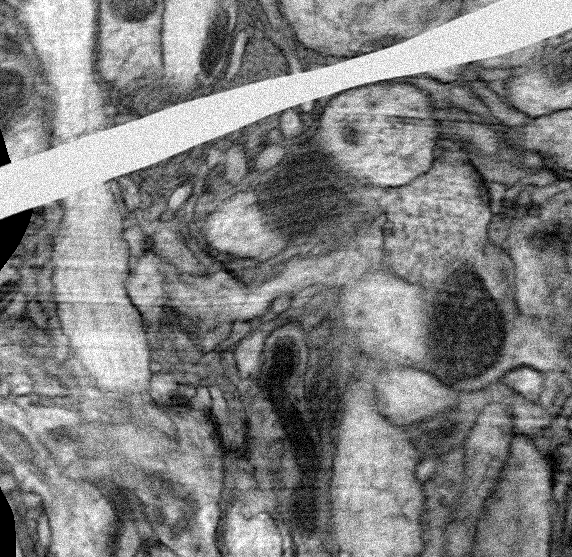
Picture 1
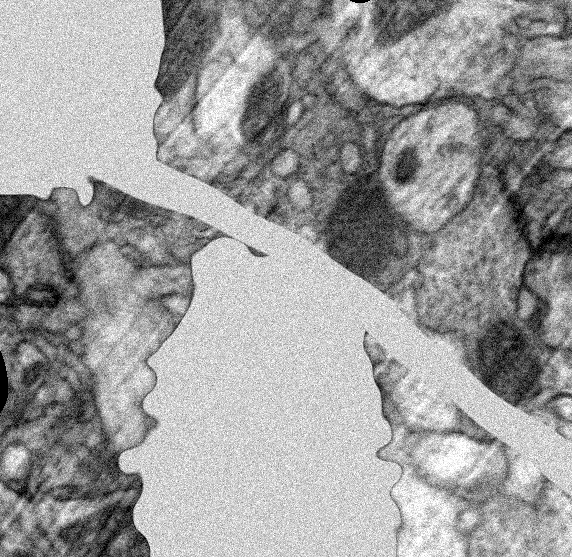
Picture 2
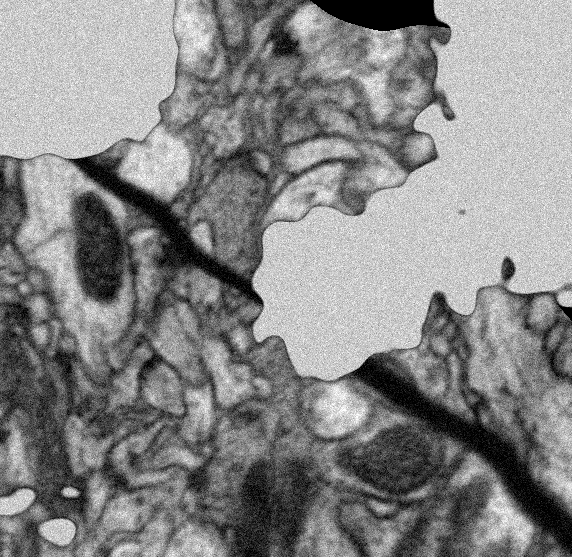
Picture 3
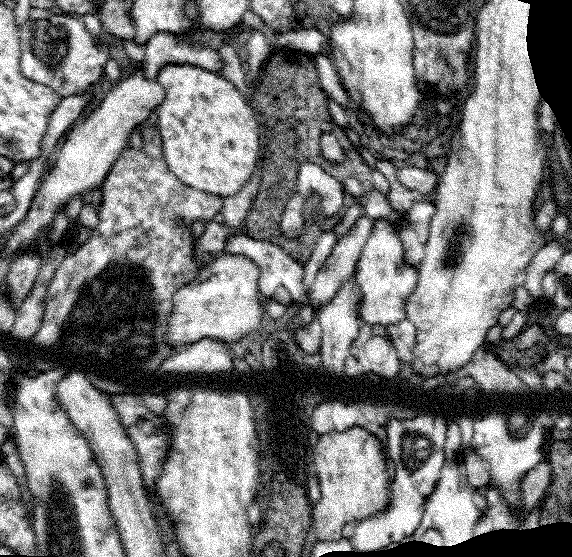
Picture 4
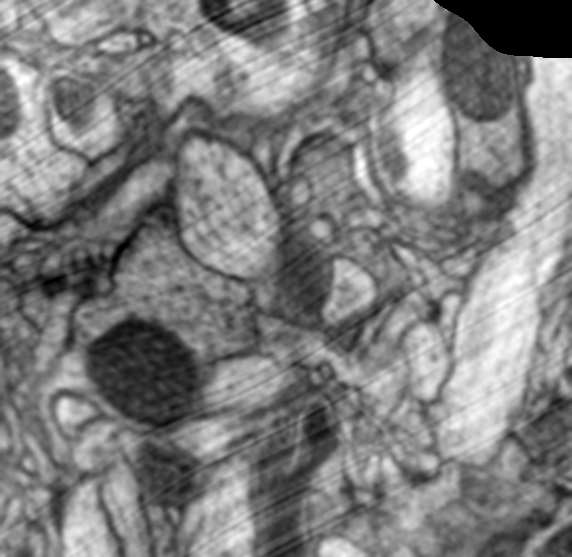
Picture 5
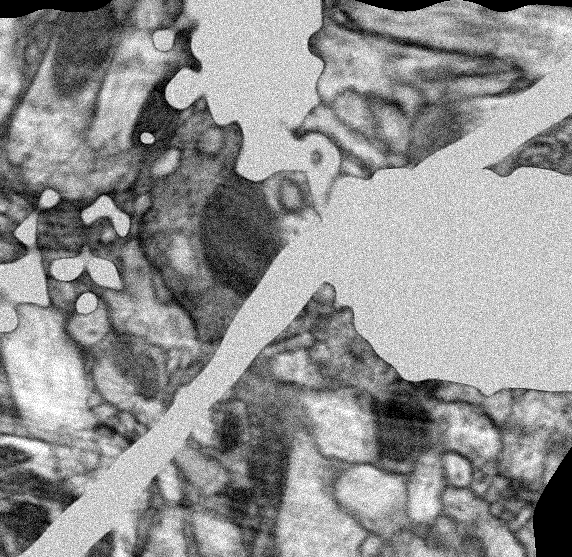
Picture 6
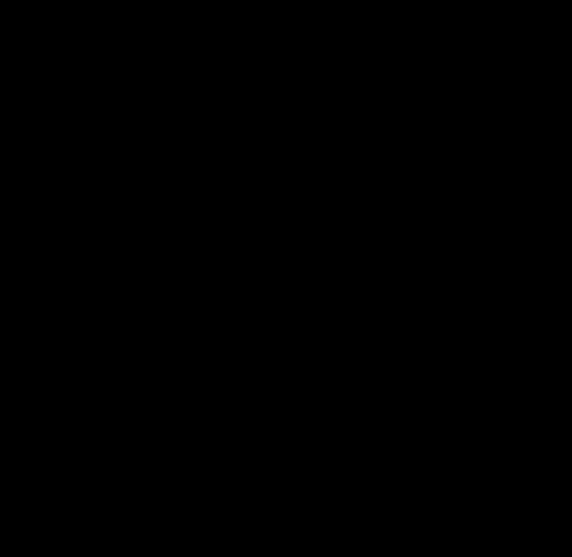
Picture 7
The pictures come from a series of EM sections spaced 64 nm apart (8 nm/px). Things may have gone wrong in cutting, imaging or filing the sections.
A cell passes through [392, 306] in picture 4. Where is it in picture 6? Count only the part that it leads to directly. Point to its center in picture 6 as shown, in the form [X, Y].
[87, 326]

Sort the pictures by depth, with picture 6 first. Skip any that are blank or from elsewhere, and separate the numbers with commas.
6, 2, 1, 5, 4, 3

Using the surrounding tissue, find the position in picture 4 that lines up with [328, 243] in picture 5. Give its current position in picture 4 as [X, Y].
[299, 149]

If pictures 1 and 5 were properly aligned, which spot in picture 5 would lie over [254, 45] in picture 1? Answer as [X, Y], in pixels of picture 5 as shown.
[339, 144]

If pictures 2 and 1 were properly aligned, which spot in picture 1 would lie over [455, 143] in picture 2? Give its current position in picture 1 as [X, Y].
[406, 117]

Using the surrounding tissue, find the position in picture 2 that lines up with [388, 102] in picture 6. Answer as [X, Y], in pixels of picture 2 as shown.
[498, 48]

